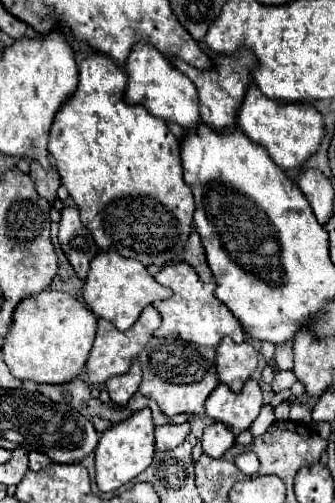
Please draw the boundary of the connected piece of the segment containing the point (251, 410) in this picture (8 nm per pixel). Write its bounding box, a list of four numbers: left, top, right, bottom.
[205,379,263,435]

